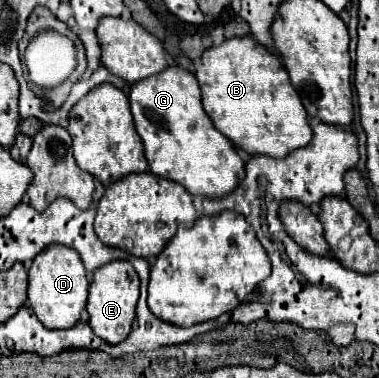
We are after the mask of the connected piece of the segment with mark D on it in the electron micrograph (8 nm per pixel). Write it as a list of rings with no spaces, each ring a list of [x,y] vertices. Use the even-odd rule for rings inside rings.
[[[49,245],[43,249],[29,267],[29,289],[27,299],[37,319],[49,329],[69,329],[81,319],[81,311],[87,303],[87,271],[81,265],[81,257],[65,245]]]

